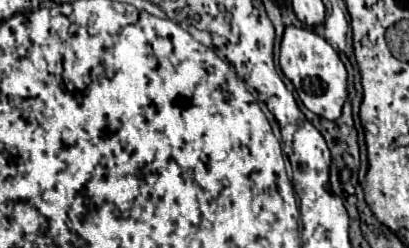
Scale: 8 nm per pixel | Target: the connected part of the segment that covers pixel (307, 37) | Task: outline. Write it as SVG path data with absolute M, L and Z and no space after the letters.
M286 27L280 43L280 69L292 81L302 103L312 111L330 121L338 119L342 105L348 97L346 89L346 67L340 61L336 49L322 39L318 33L302 27Z

